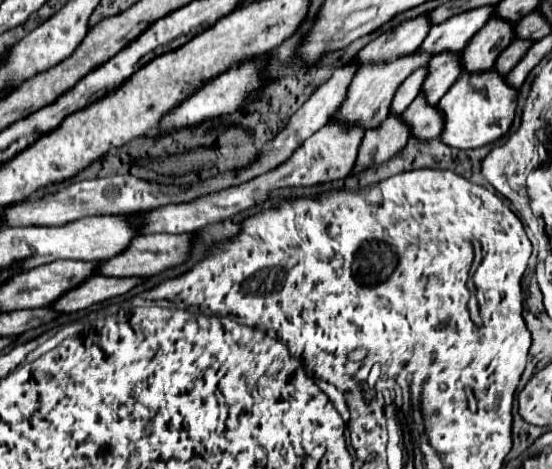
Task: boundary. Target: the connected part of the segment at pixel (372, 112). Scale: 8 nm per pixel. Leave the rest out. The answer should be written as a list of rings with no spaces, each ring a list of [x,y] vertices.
[[[411,51],[403,57],[397,57],[393,61],[379,61],[379,63],[367,63],[361,67],[349,87],[349,95],[341,107],[341,111],[333,119],[349,119],[349,123],[365,123],[365,129],[373,127],[373,123],[381,123],[385,115],[389,113],[391,101],[395,97],[397,87],[419,67],[425,67],[433,55],[425,51]]]

